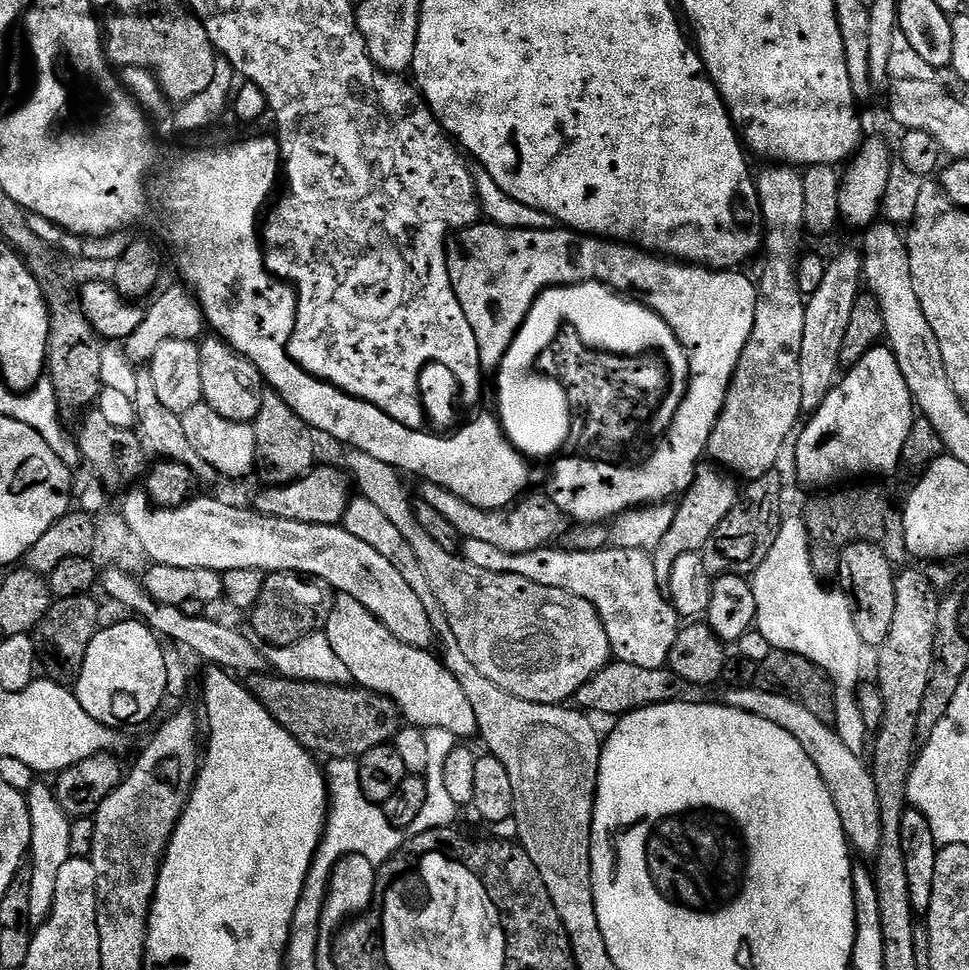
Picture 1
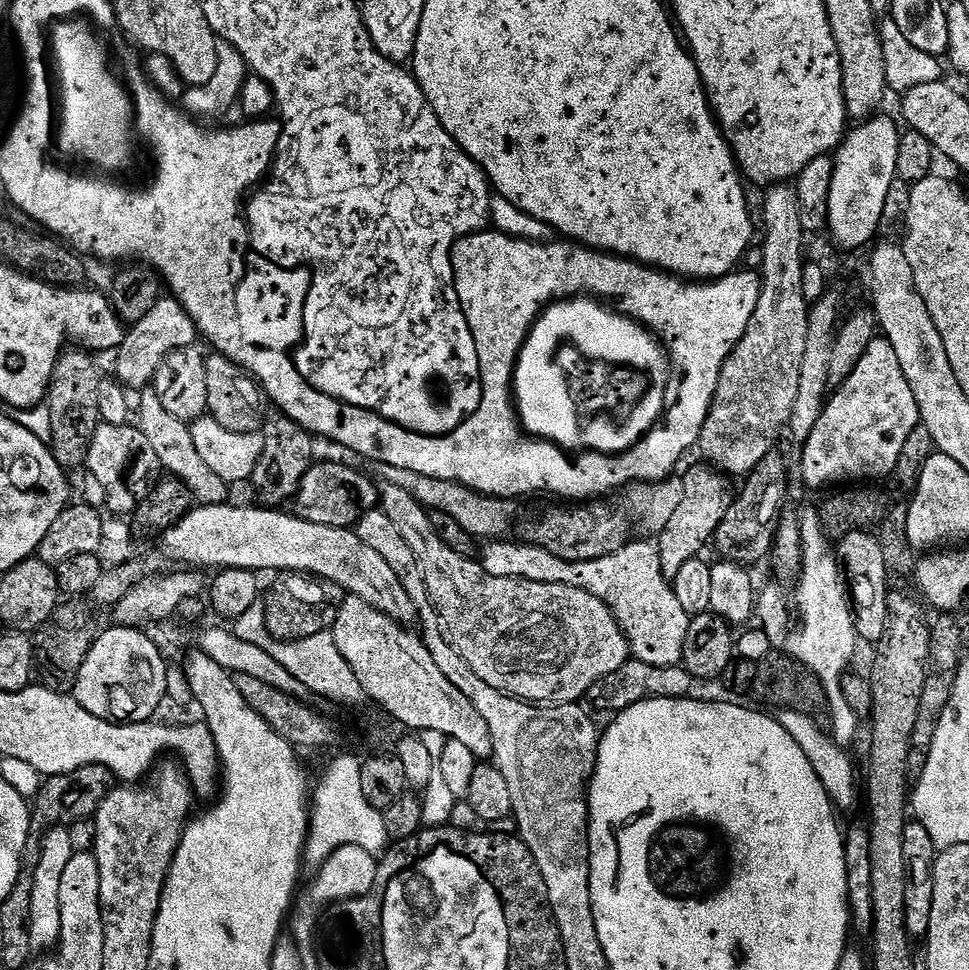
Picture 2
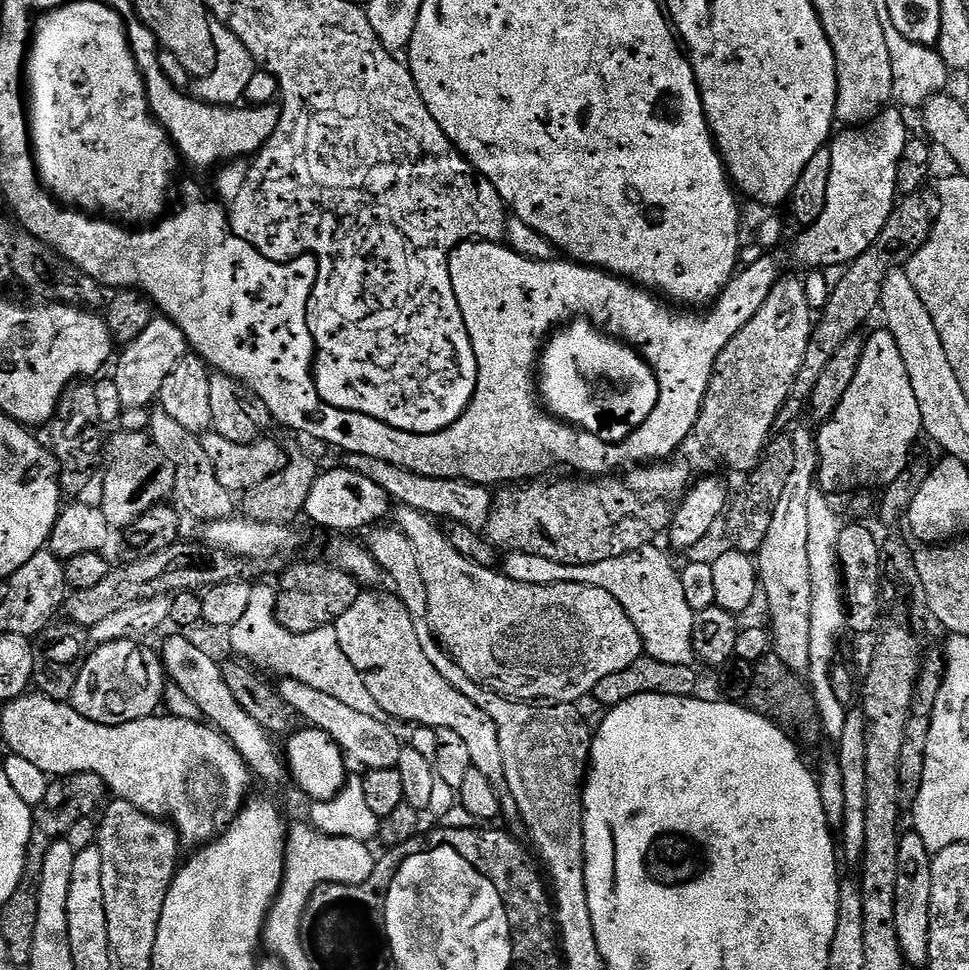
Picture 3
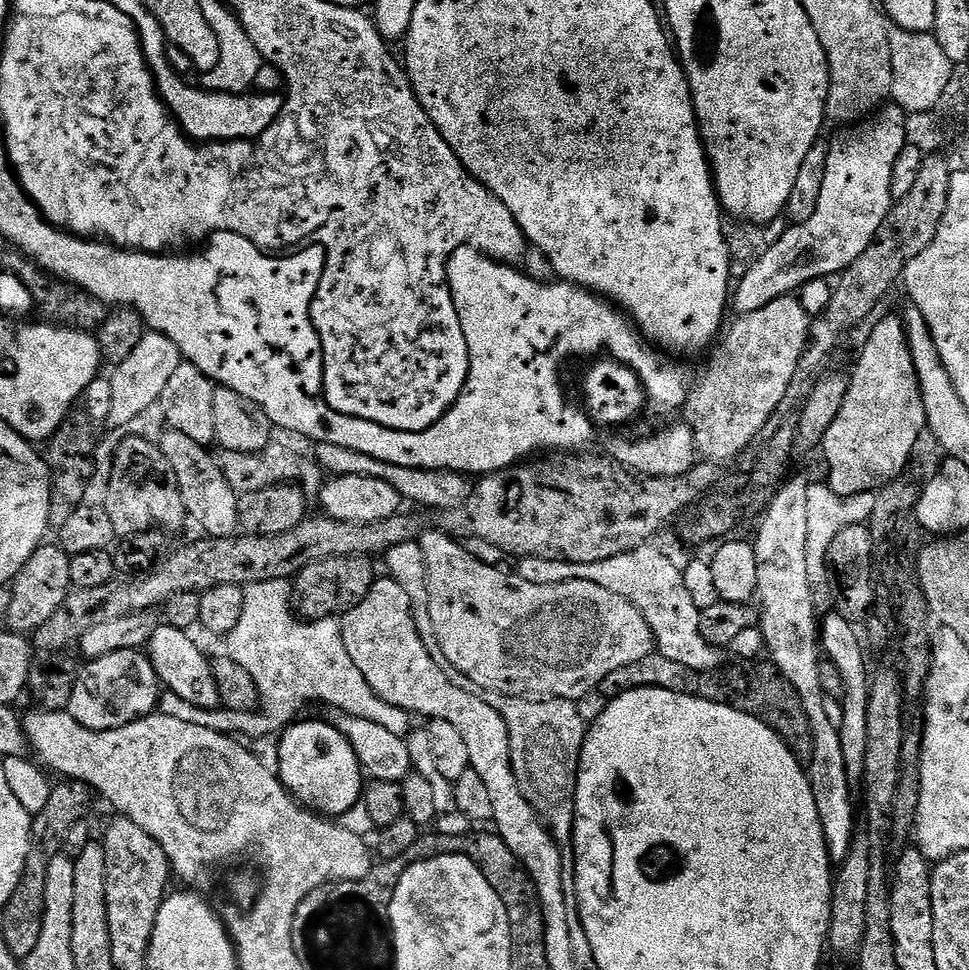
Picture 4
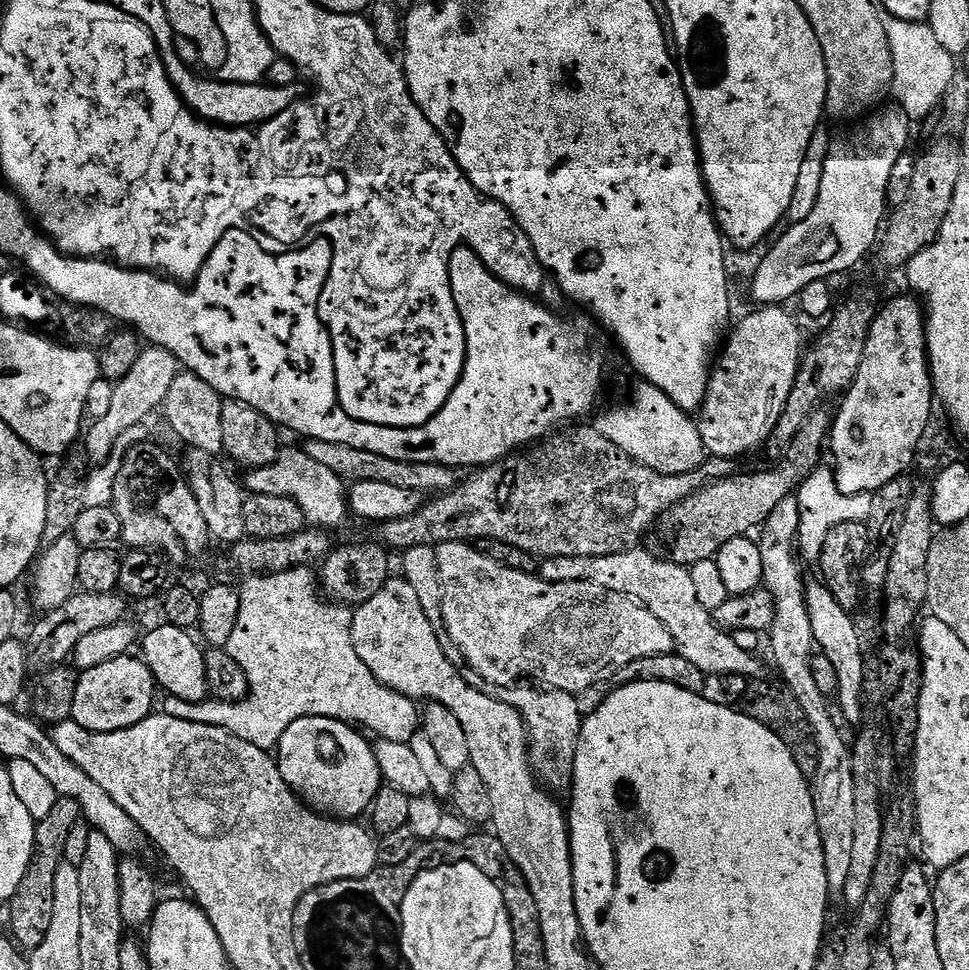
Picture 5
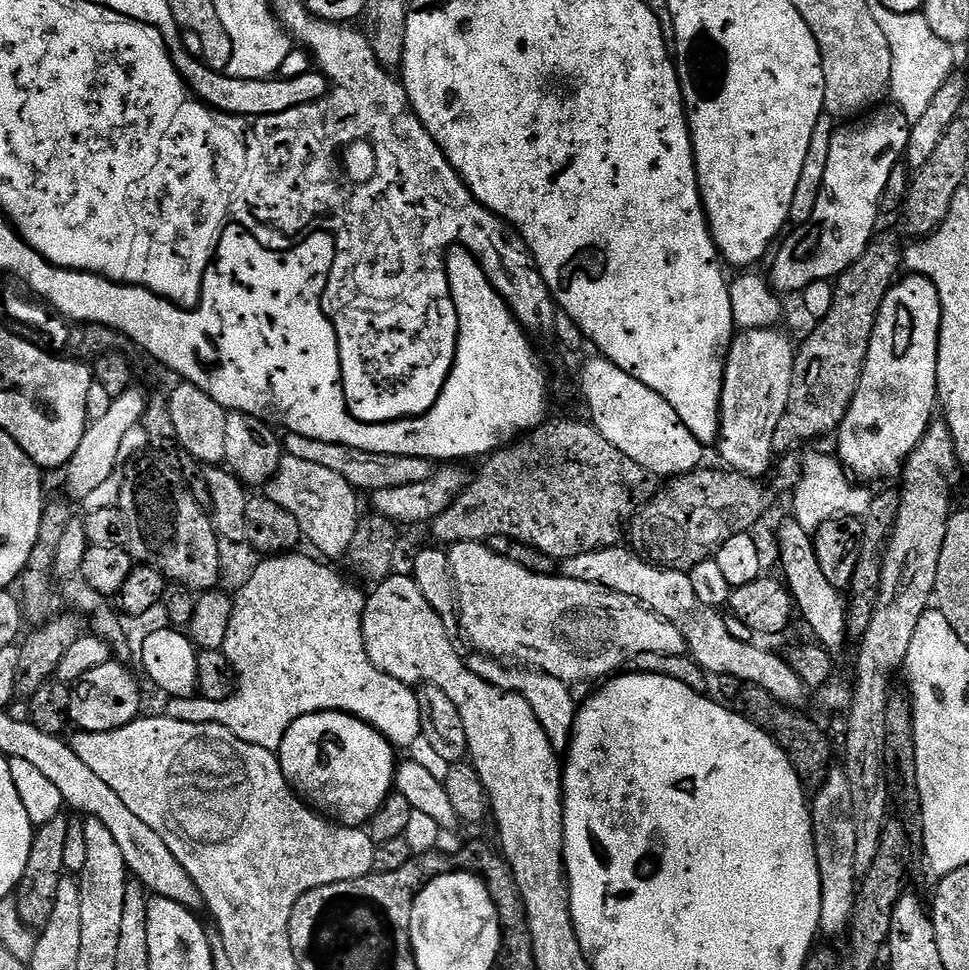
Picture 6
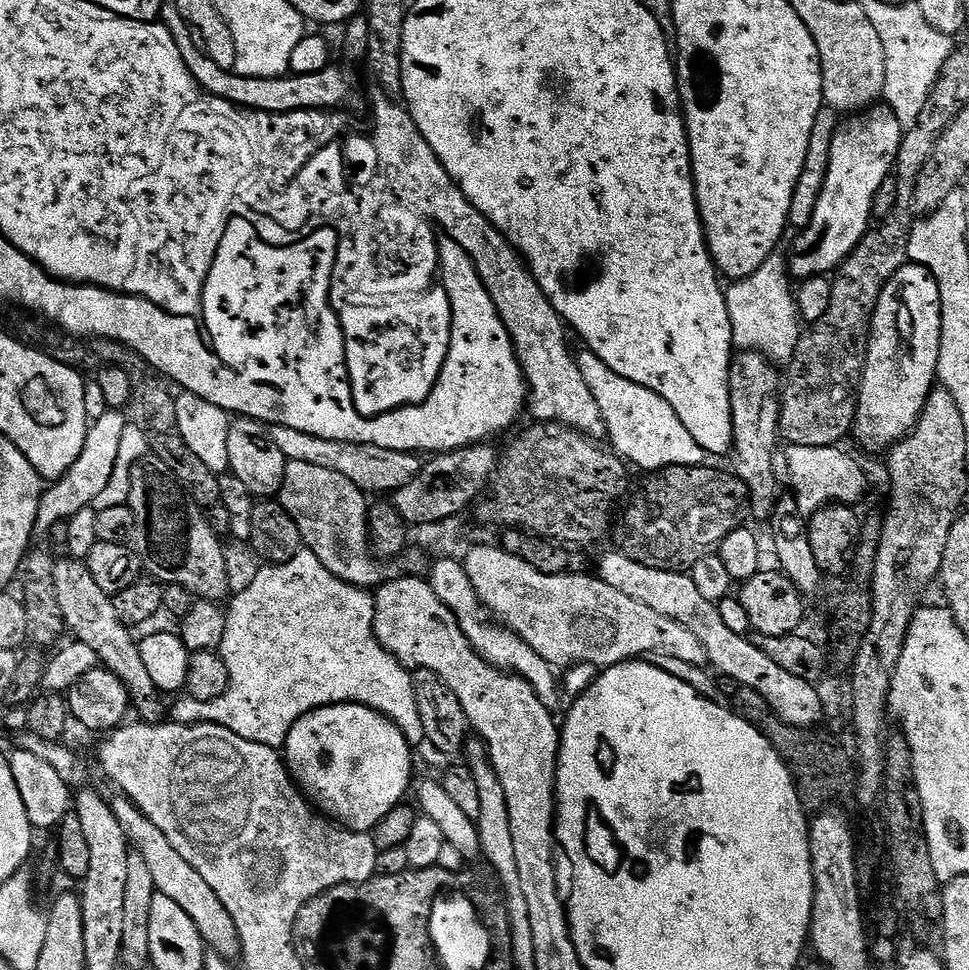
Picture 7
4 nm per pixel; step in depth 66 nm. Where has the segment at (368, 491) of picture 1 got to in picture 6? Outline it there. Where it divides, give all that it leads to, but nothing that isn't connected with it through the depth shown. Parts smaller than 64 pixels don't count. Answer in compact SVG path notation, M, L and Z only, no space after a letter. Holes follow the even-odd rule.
M463 540L460 544L451 545L447 549L447 553L450 570L452 571L452 580L456 584L456 604L458 609L460 608L460 624L464 627L464 632L468 635L469 642L478 651L485 652L488 658L503 658L505 661L521 660L524 663L521 665L537 672L545 672L546 675L558 678L563 684L571 686L581 682L596 682L599 676L604 676L603 678L611 677L623 669L620 668L623 664L624 667L631 665L632 660L638 658L638 654L685 655L686 645L682 638L682 630L678 630L678 626L674 626L670 621L664 620L652 609L644 607L640 601L630 598L626 594L618 594L613 588L598 586L594 582L582 582L574 578L566 578L559 574L543 576L537 572L531 572L522 566L518 566L518 562L510 562L510 558L494 554L494 550L488 547L487 543L478 540Z

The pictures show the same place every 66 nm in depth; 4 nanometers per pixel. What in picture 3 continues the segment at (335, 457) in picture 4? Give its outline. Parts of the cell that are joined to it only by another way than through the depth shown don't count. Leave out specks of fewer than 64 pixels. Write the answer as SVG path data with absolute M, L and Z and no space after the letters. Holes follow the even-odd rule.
M348 454L343 459L343 467L354 470L358 474L366 474L366 478L374 478L374 482L378 482L378 486L382 486L397 505L413 508L423 512L425 516L439 518L444 522L465 524L474 530L483 529L488 519L492 517L494 496L485 485L472 484L468 480L418 474L414 470L406 470L402 466L394 466L390 462L382 462L378 458L370 458L362 454Z

